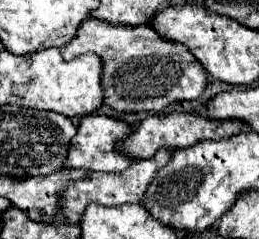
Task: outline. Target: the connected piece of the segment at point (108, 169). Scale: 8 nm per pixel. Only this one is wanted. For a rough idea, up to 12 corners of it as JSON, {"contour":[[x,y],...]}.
{"contour":[[107,115],[77,125],[65,169],[119,173],[131,125]]}

